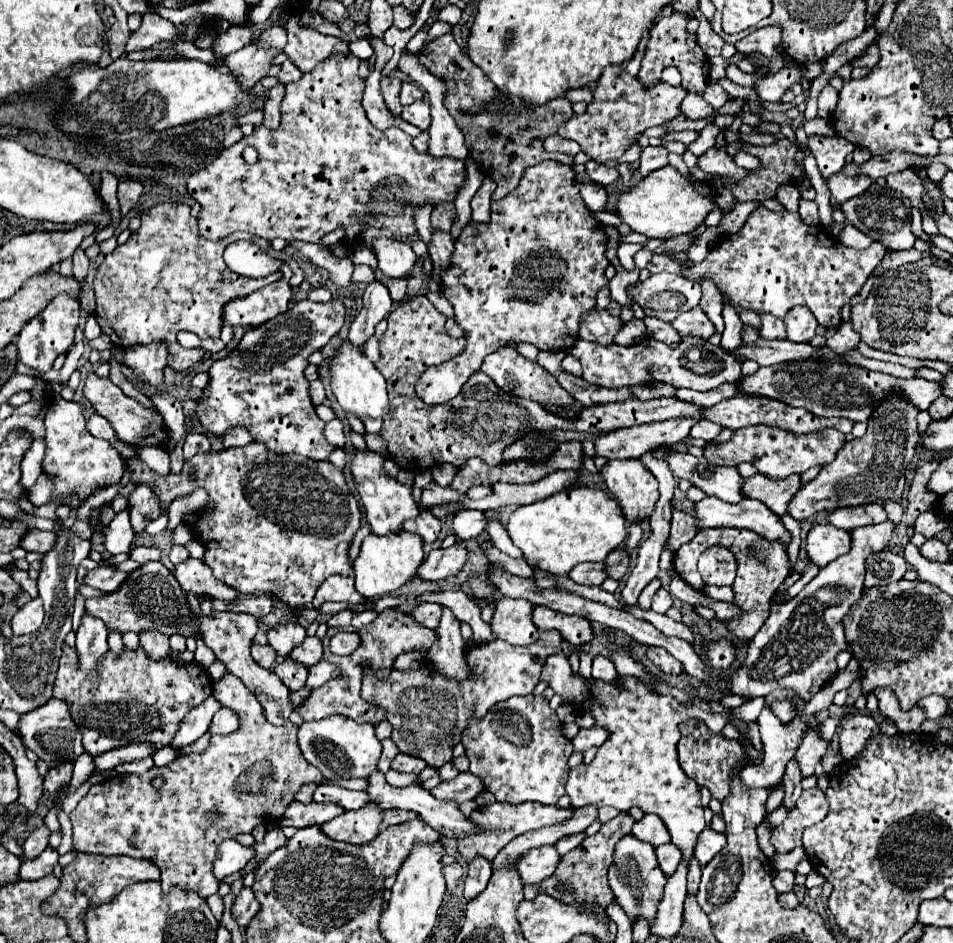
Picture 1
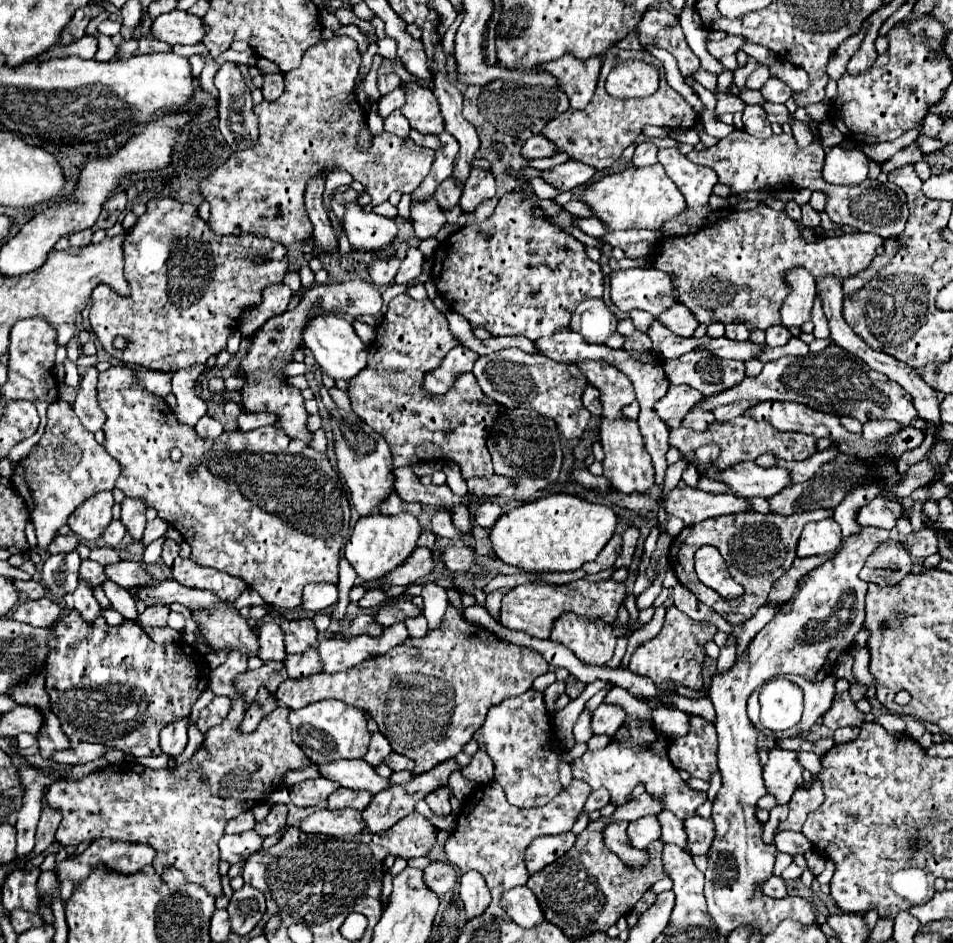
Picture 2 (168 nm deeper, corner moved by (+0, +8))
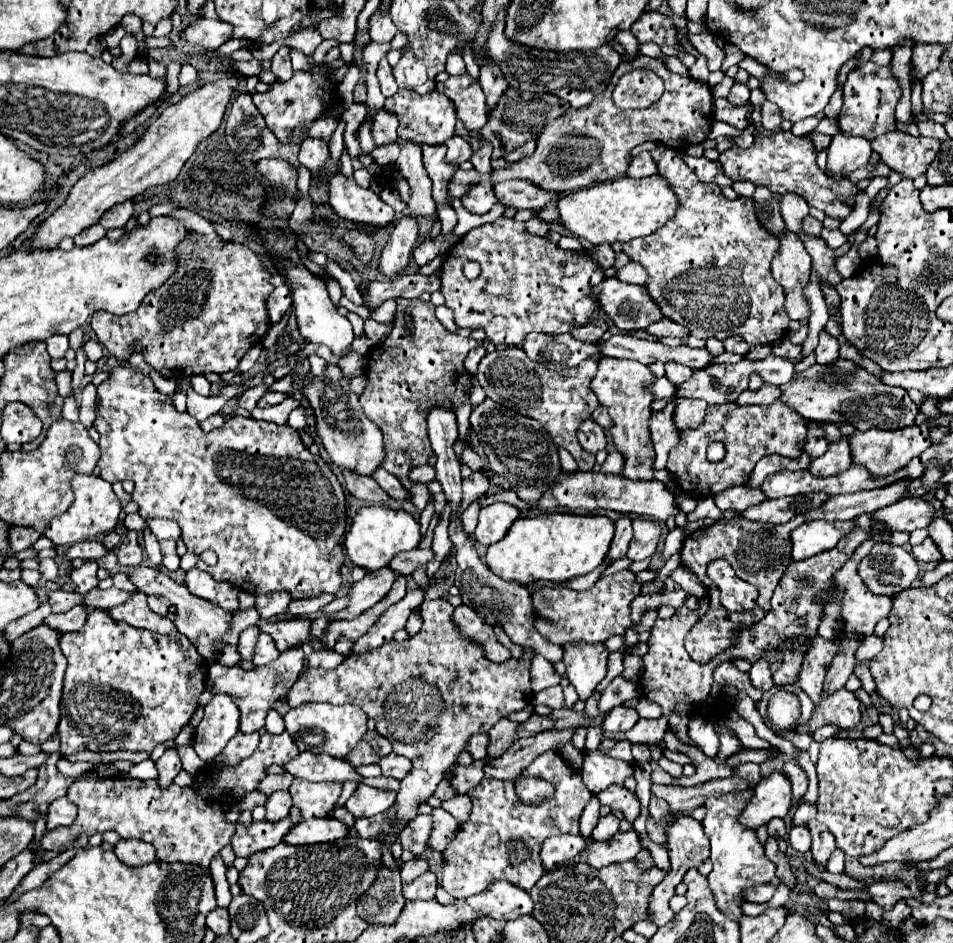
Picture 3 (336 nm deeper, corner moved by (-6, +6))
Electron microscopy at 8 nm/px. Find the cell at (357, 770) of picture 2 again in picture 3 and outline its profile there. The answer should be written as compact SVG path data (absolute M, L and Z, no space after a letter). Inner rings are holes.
M303 751L299 757L295 757L291 763L287 763L285 769L297 779L307 779L307 781L315 781L315 783L321 783L321 781L361 783L361 779L363 779L349 761L335 759L329 755L317 755L311 751Z

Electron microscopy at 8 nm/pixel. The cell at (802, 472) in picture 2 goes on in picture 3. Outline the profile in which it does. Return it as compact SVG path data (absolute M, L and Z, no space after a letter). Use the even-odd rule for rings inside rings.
M831 443L827 453L823 457L817 457L809 465L809 473L815 477L829 477L829 475L839 475L851 467L851 451L847 443Z

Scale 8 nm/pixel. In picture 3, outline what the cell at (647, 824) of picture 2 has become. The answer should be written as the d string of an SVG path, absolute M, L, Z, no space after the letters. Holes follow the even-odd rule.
M635 829L625 831L625 833L617 833L615 837L611 837L607 843L599 843L599 841L591 841L583 855L575 857L569 863L579 863L579 861L587 861L591 867L605 867L609 863L617 863L617 861L627 861L633 859L639 851L641 851L641 839L639 833Z

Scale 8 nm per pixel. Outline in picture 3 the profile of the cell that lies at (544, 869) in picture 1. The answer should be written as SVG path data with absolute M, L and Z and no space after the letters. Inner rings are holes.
M557 835L549 837L541 845L541 863L545 869L555 869L557 865L577 857L587 847L581 835Z

